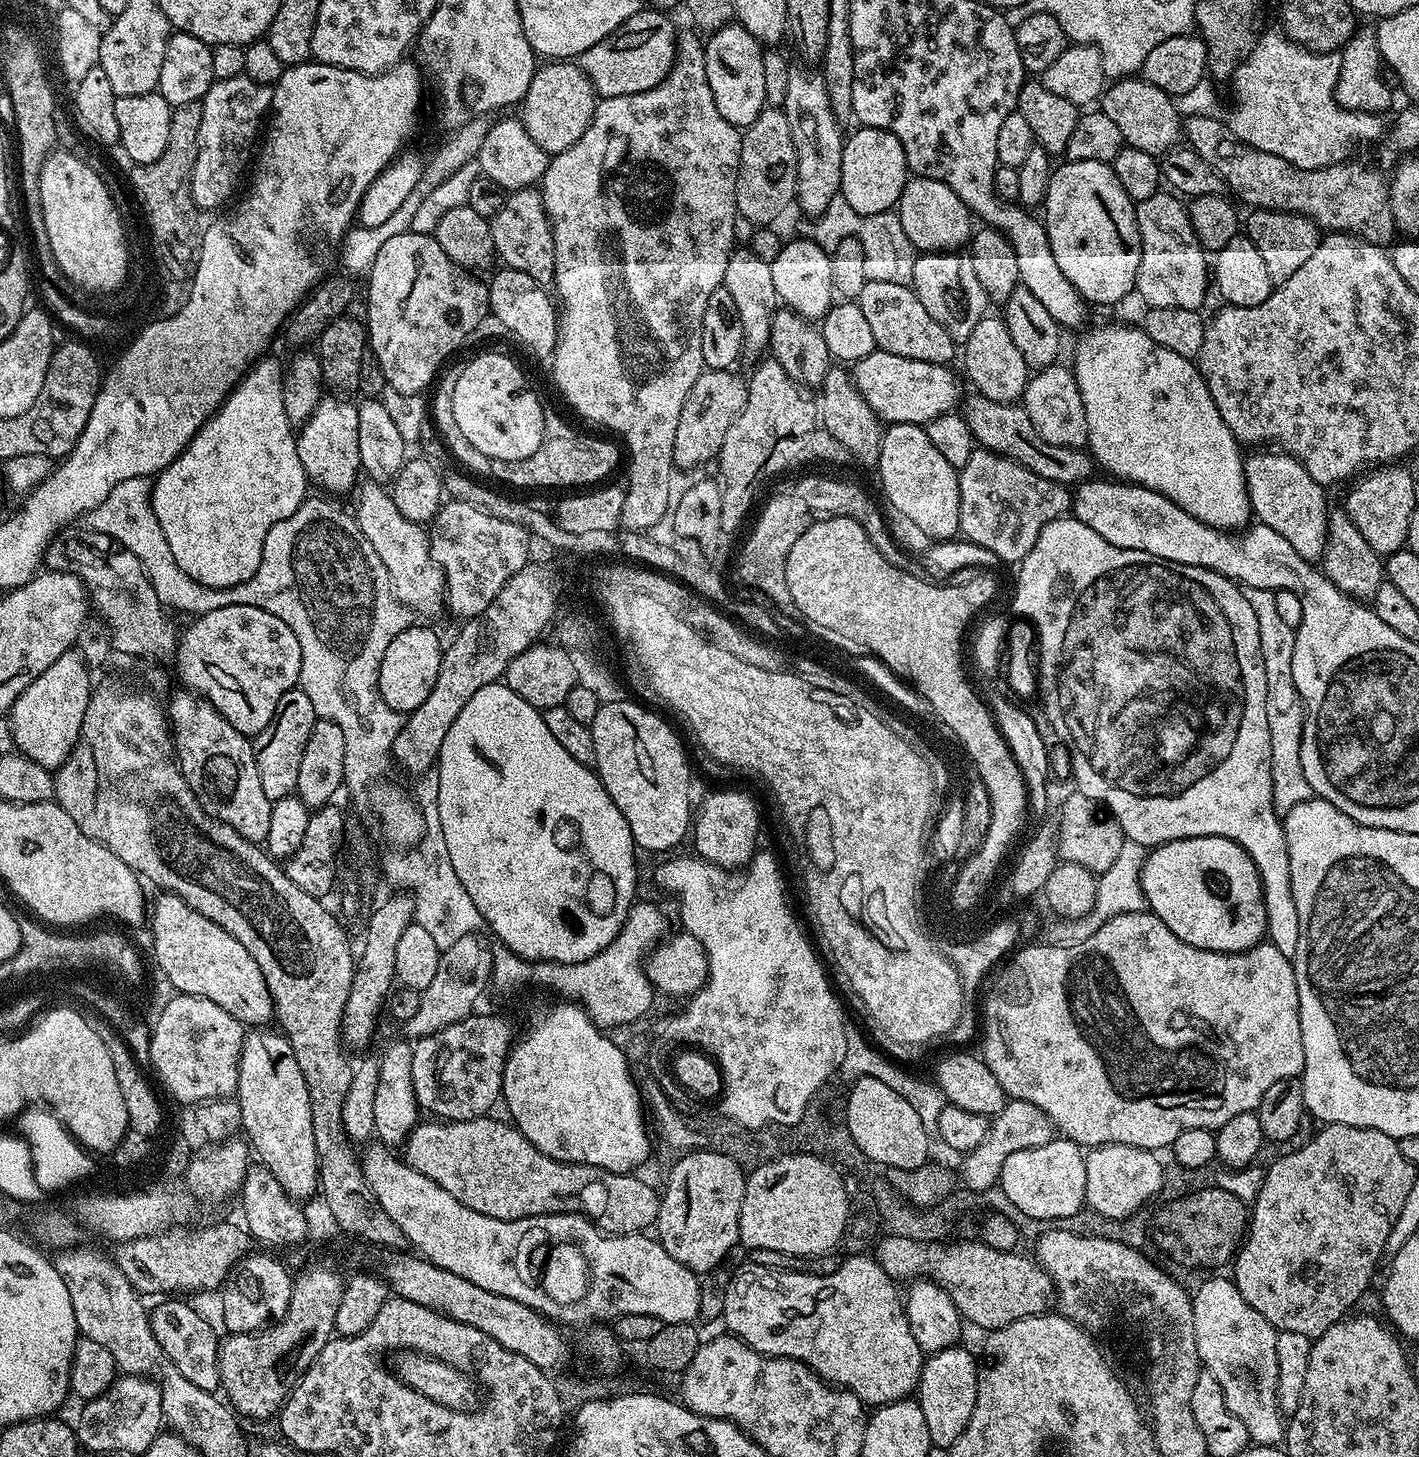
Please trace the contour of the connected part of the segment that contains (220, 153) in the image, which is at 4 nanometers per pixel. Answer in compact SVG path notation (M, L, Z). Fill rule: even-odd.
M245 74L213 80L210 90L199 101L198 150L192 171L192 200L197 209L222 207L239 186L240 175L247 168L249 171L262 125L272 107L273 91L273 85L260 84Z

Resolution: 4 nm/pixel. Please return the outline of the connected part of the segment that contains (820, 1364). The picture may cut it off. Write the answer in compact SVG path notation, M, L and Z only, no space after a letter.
M871 1255L852 1256L849 1260L844 1260L840 1268L833 1272L828 1272L825 1276L815 1276L812 1272L779 1272L776 1268L767 1268L764 1264L748 1264L744 1269L737 1271L728 1283L728 1288L724 1292L724 1303L722 1305L722 1324L725 1324L727 1331L738 1337L742 1343L749 1348L759 1352L762 1356L781 1356L802 1362L806 1367L812 1369L821 1380L828 1381L829 1384L845 1388L848 1392L853 1392L865 1406L879 1406L882 1404L893 1404L896 1400L907 1400L919 1389L920 1375L924 1369L926 1353L920 1349L918 1342L914 1342L914 1334L910 1334L908 1319L904 1313L902 1296L896 1293L897 1285L882 1270L882 1266Z

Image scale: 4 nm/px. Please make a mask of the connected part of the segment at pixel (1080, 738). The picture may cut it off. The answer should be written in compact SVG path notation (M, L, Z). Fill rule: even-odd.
M1065 514L1059 520L1052 520L1038 534L1034 546L1030 550L1028 557L1019 565L1020 577L1016 580L1016 597L1012 600L1012 608L1018 612L1021 617L1027 618L1035 625L1035 631L1038 633L1038 696L1044 699L1044 716L1052 723L1052 728L1056 731L1055 739L1064 744L1070 750L1072 755L1072 780L1077 784L1079 795L1088 796L1097 805L1105 804L1107 811L1113 820L1120 824L1120 829L1124 831L1125 837L1139 844L1143 844L1145 849L1155 849L1157 844L1175 844L1186 838L1198 838L1199 836L1221 836L1231 843L1242 846L1245 857L1251 860L1252 867L1258 870L1260 883L1262 885L1262 899L1266 906L1266 933L1267 943L1278 946L1282 954L1289 958L1295 957L1298 950L1298 906L1294 906L1294 890L1290 882L1290 854L1286 846L1286 834L1281 817L1276 811L1272 801L1272 775L1270 774L1270 726L1266 726L1266 666L1262 662L1262 650L1258 642L1258 618L1254 618L1254 609L1250 602L1246 602L1241 585L1235 580L1227 580L1222 574L1212 571L1210 568L1199 568L1198 566L1186 566L1178 562L1166 562L1162 558L1154 558L1142 550L1126 550L1106 542L1102 534L1094 534L1090 526L1086 526L1080 520Z

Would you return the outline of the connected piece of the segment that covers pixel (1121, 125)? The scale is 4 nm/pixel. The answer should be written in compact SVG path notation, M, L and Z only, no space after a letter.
M1142 78L1113 79L1105 87L1098 108L1118 125L1118 131L1129 148L1146 150L1146 154L1160 158L1168 149L1177 147L1181 139L1182 117L1176 111L1176 100Z

